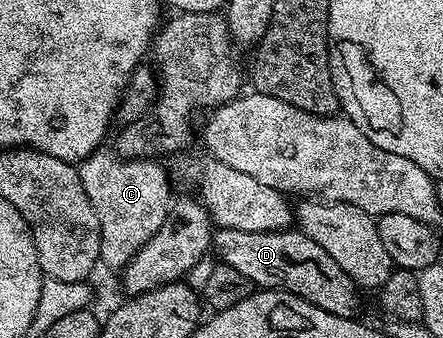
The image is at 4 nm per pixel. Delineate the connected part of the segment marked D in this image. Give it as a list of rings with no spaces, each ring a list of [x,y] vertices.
[[[218,227],[212,240],[212,251],[221,262],[244,273],[244,277],[253,281],[255,288],[281,288],[316,305],[316,309],[324,309],[324,313],[332,313],[332,317],[359,318],[362,299],[358,296],[358,284],[301,229],[244,233],[244,229]]]

